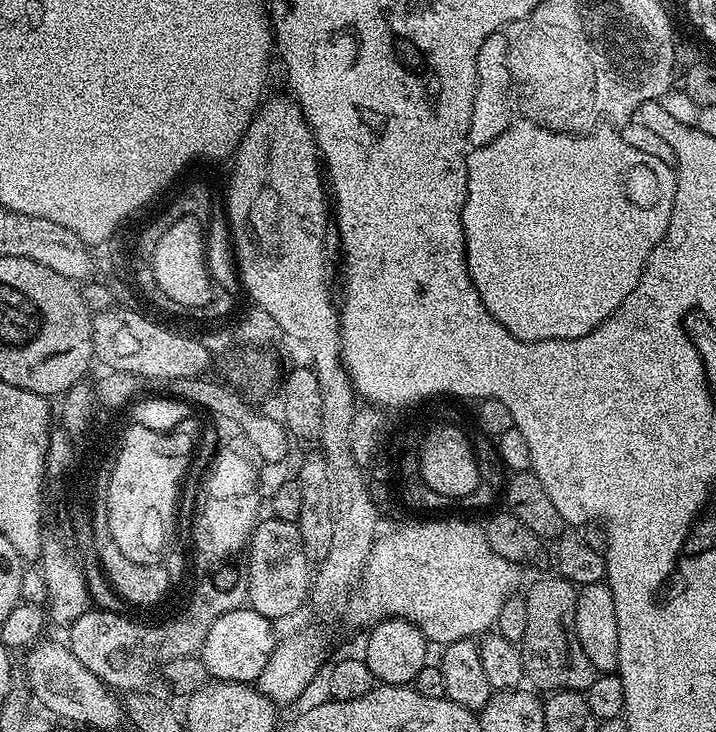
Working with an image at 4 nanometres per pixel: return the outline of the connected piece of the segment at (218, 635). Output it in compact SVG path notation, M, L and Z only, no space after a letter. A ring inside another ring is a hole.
M237 606L223 614L208 627L204 644L198 653L212 680L225 680L255 685L260 679L270 654L277 646L278 635L273 621L258 614L251 606Z

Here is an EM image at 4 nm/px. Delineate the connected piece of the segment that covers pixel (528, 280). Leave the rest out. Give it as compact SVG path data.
M513 119L509 128L486 146L472 148L467 153L466 202L462 206L460 221L464 231L464 264L472 279L474 290L482 298L486 310L514 338L526 342L539 340L573 340L593 332L602 321L610 318L618 306L638 286L638 278L658 242L666 234L676 193L674 168L646 154L646 150L634 150L626 146L619 131L592 132L589 136L576 136L572 132L555 132L535 124L533 120Z

